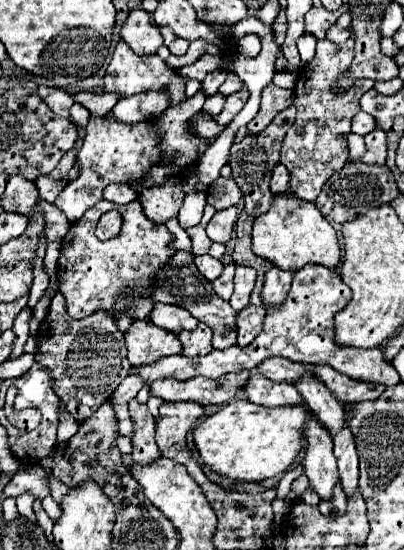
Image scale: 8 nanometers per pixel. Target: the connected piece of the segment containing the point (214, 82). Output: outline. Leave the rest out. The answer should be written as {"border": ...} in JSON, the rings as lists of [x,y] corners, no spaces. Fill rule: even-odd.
{"border":[[[214,70],[214,72],[210,72],[210,74],[206,76],[206,80],[202,82],[202,92],[204,92],[206,96],[216,94],[218,88],[220,88],[220,84],[226,80],[226,76],[228,76],[226,70]]]}

